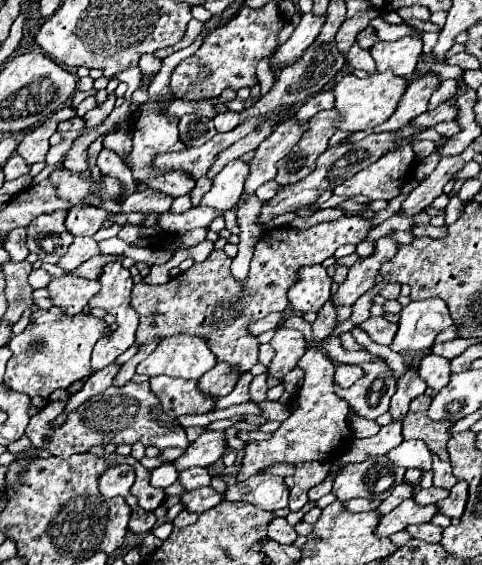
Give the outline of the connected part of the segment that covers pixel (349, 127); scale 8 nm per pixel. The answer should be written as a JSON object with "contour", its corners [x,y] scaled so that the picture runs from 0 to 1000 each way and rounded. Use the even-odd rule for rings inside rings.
{"contour":[[[797,126],[797,129],[776,129],[776,133],[759,133],[759,136],[739,136],[739,133],[714,133],[697,154],[693,154],[693,168],[697,168],[697,193],[710,200],[710,214],[701,218],[701,228],[710,232],[755,232],[755,228],[772,228],[788,218],[797,218],[826,189],[834,168],[842,161],[842,136],[817,133],[813,126]]]}

